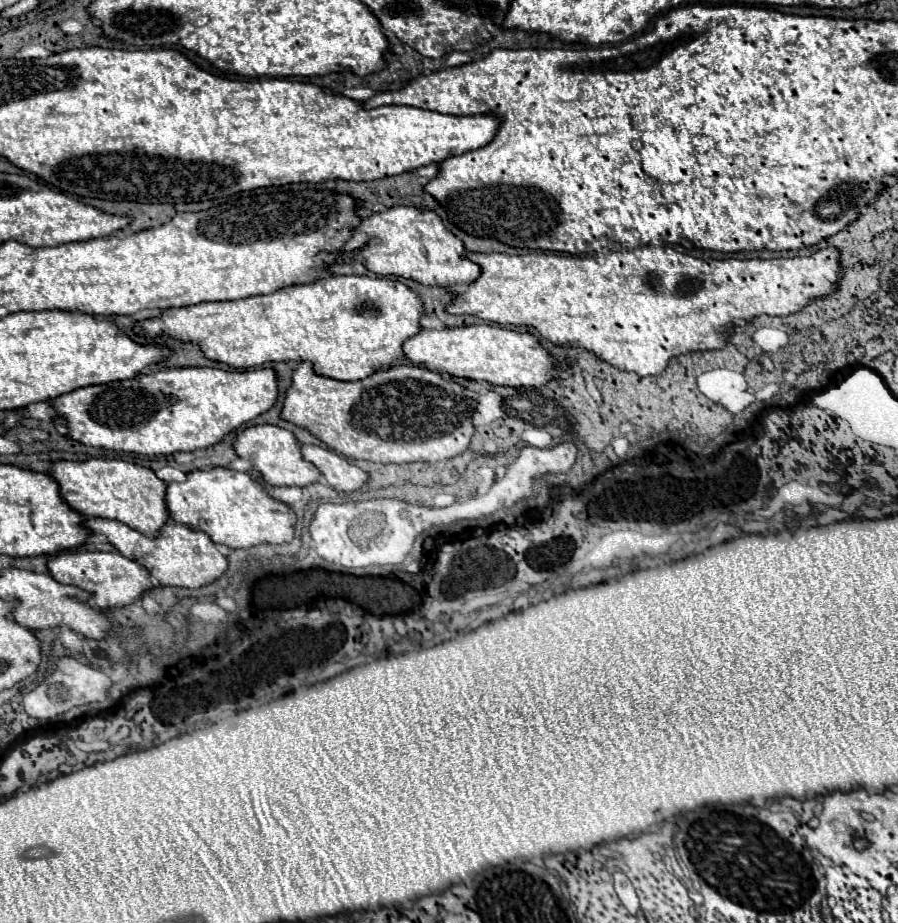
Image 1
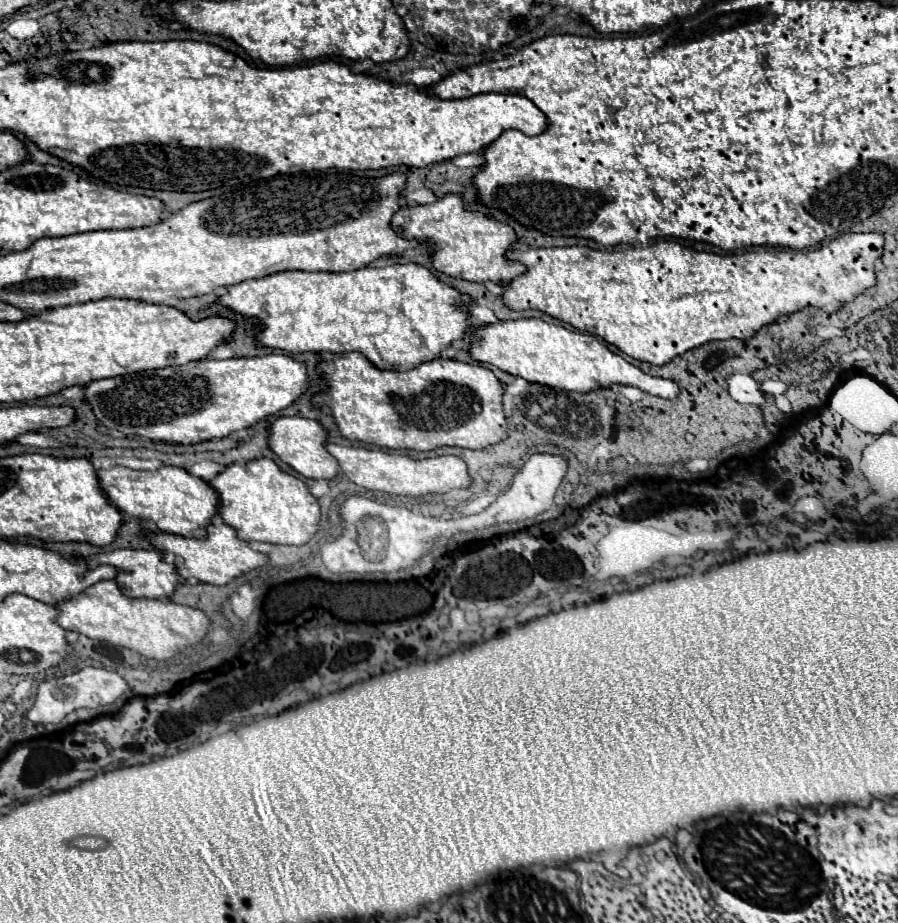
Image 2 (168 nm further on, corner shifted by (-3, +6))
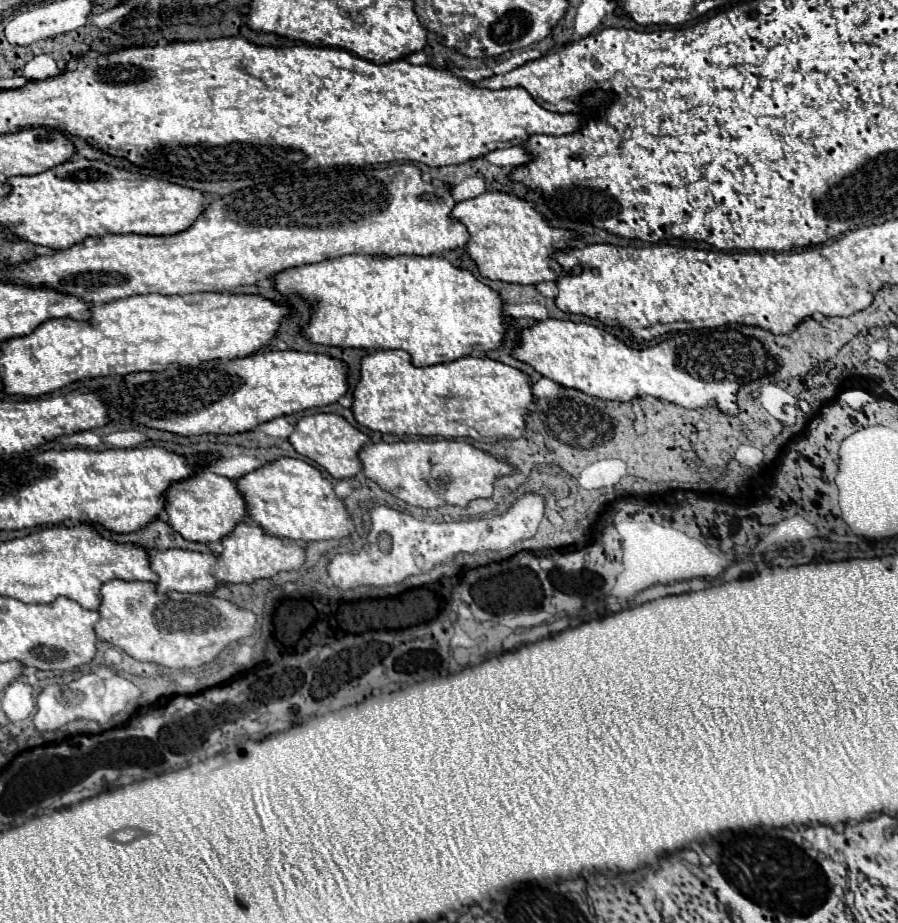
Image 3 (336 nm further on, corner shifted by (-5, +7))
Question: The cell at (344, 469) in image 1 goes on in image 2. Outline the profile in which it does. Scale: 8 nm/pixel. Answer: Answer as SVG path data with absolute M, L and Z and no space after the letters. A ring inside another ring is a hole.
M326 443L328 453L338 461L342 475L352 483L372 489L384 491L390 495L428 495L428 493L446 493L456 487L468 487L472 479L468 477L466 465L460 457L434 457L434 459L408 459L404 455L390 455L380 449L364 449L364 447L344 447Z

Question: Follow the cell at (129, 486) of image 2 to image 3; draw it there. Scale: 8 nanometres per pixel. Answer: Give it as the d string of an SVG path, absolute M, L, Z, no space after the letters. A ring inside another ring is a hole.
M210 470L198 472L194 478L174 484L166 494L166 522L192 542L220 542L226 538L236 524L244 522L248 516L246 502L238 492L236 480L218 476Z

